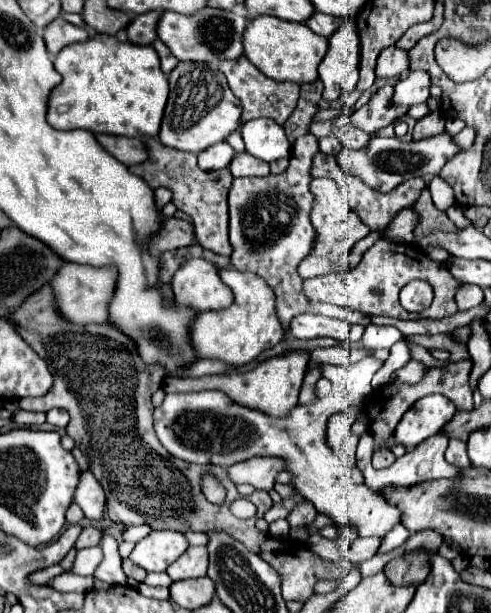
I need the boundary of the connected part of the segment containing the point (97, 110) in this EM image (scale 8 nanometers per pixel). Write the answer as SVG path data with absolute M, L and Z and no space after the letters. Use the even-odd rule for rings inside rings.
M95 34L93 38L69 44L55 56L55 70L63 76L63 82L53 90L49 102L47 120L55 130L89 130L95 134L113 136L157 136L165 102L169 96L167 76L159 68L159 56L153 46L135 46L131 42L119 42L115 36Z

